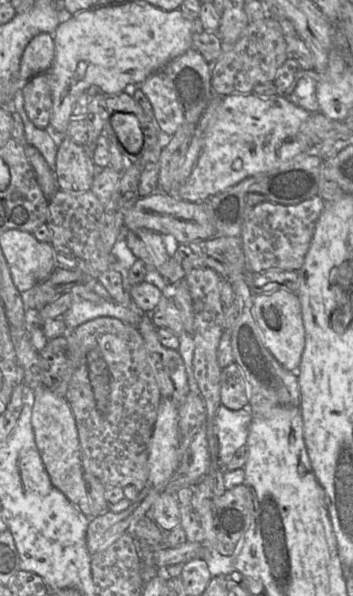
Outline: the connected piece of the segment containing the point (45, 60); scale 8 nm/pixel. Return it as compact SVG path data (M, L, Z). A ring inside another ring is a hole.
M40 33L26 46L20 61L17 78L29 80L33 76L46 72L54 59L53 34Z

